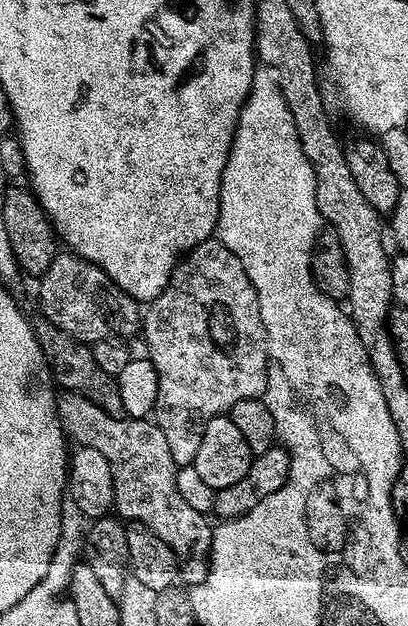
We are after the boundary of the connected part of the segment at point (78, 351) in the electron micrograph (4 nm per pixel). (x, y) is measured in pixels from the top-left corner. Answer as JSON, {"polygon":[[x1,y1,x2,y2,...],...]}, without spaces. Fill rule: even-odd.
{"polygon":[[40,315,32,318,33,333,36,335,40,349,48,361,50,373,54,382,66,392,80,394,87,400,95,403,101,410,107,411,112,418,121,419,125,417,123,399,119,396,119,389,116,380,100,370,95,363,93,350,90,346,76,341,59,330,53,323]]}

